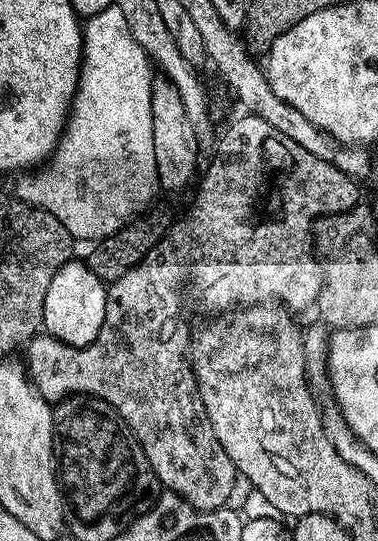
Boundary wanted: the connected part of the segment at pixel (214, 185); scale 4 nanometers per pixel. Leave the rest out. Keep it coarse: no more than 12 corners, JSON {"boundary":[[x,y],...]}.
{"boundary":[[264,118],[107,287],[96,342],[39,334],[45,400],[107,400],[159,485],[231,503],[188,355],[213,314],[317,305],[353,176]]}

